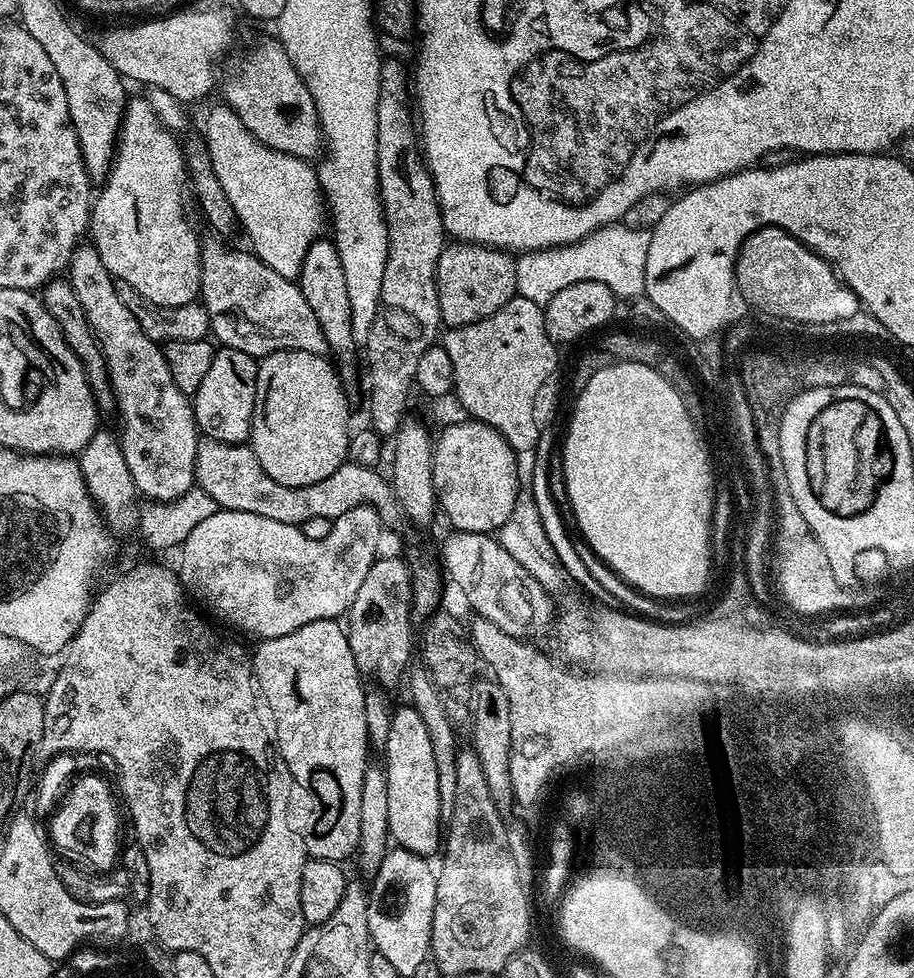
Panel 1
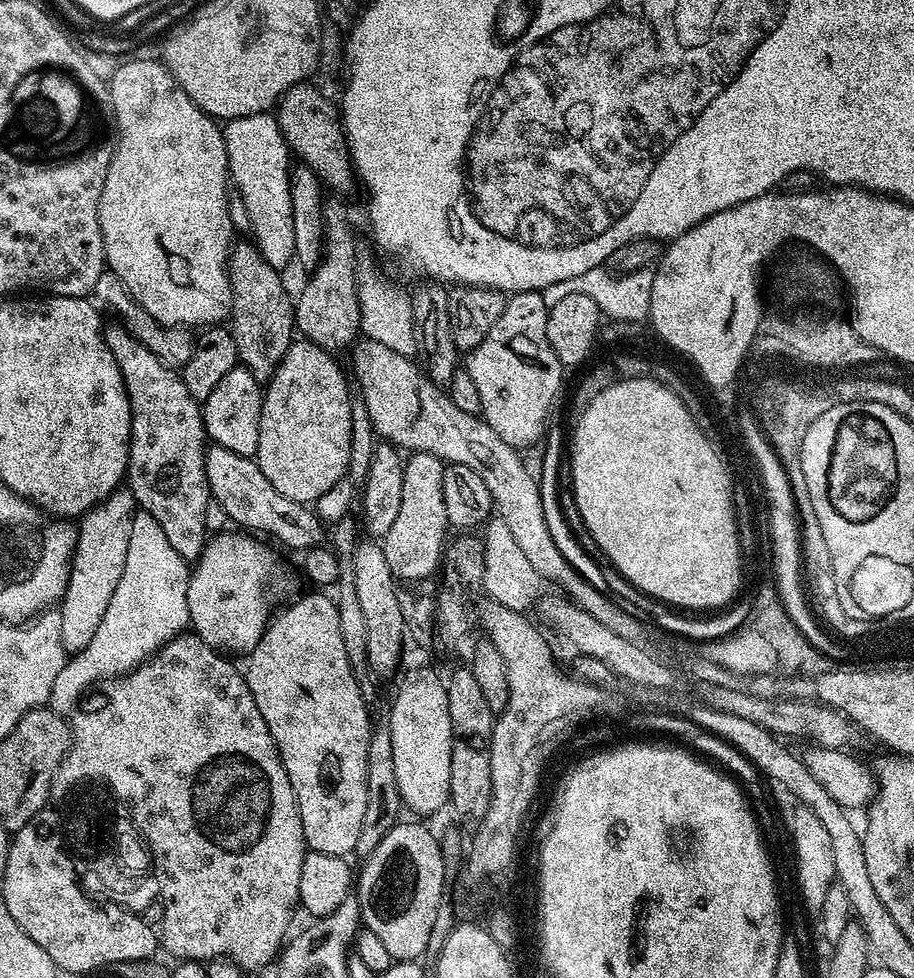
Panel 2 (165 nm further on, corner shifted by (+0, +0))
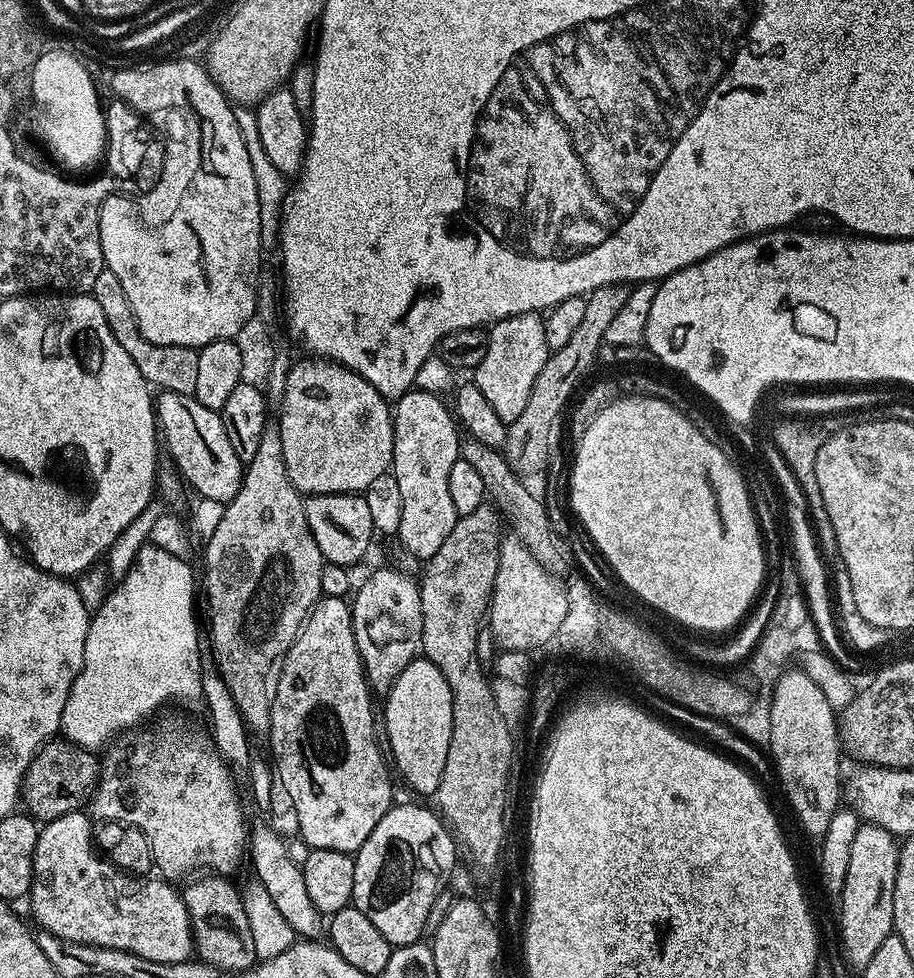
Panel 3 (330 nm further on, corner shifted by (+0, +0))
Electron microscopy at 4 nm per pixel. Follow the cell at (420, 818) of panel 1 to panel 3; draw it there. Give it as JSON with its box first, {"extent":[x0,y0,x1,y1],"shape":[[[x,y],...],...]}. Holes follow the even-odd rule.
{"extent":[383,658,452,797],"shape":[[[417,658],[402,670],[383,701],[386,729],[393,746],[393,765],[404,781],[421,797],[435,797],[442,769],[446,766],[446,750],[450,750],[452,733],[452,695],[442,670],[426,658]]]}

